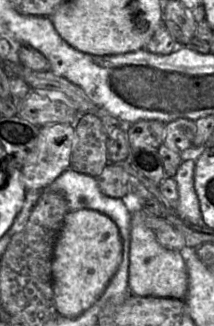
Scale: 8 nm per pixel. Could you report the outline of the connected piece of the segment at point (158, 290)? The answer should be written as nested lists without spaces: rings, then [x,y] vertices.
[[[129,191],[122,199],[131,214],[129,289],[135,296],[169,297],[184,300],[188,291],[188,273],[179,251],[163,247],[155,232],[145,223],[144,201]]]

